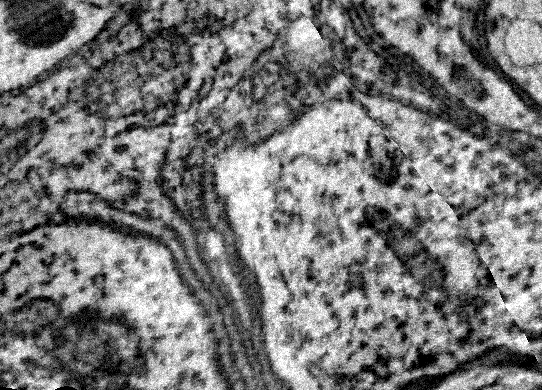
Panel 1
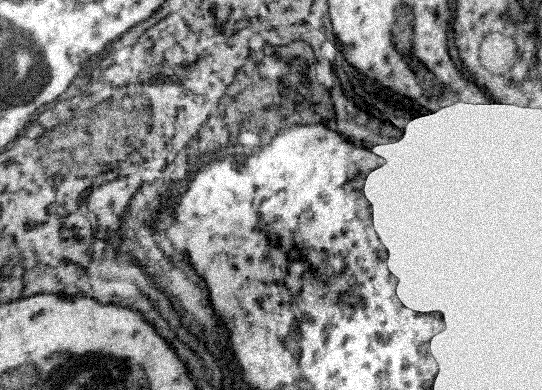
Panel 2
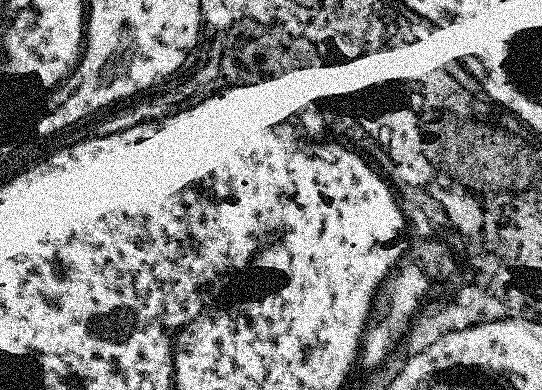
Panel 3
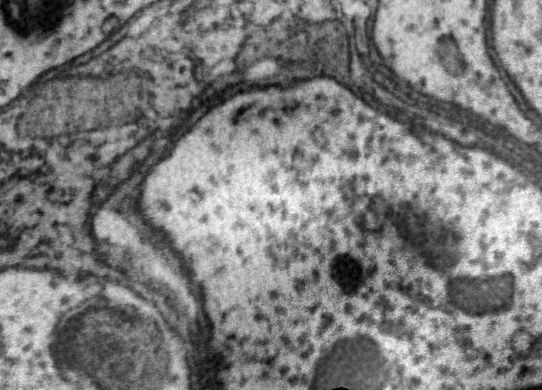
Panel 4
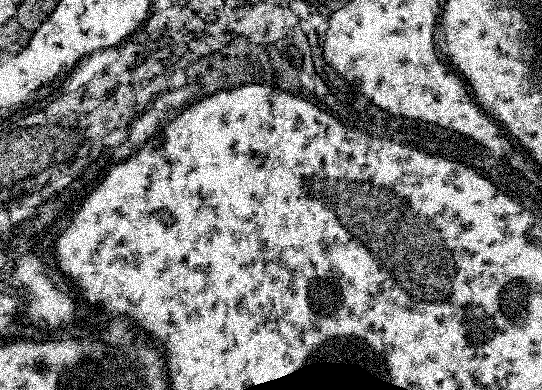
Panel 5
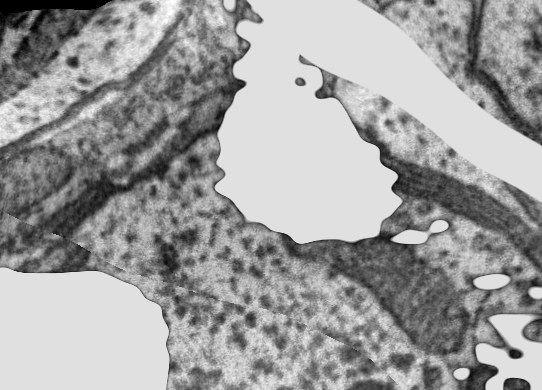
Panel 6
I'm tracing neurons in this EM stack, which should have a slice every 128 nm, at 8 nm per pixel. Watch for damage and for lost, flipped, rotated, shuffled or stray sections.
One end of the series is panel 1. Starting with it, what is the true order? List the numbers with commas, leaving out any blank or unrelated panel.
1, 2, 3, 4, 5, 6

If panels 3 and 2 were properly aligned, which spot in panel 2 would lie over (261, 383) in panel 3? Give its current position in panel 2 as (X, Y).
(300, 365)

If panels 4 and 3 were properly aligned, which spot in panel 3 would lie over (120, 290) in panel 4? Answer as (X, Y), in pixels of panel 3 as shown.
(452, 353)

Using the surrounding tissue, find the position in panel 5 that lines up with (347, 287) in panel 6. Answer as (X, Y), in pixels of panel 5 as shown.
(346, 239)

